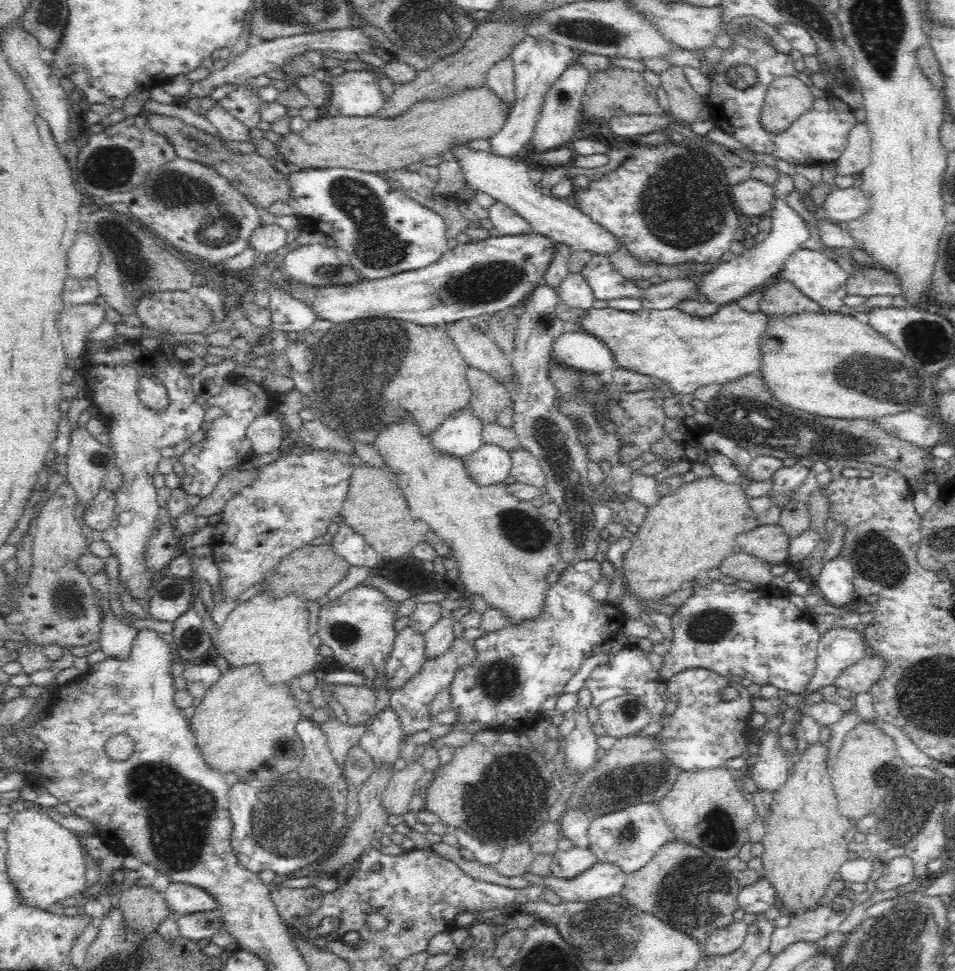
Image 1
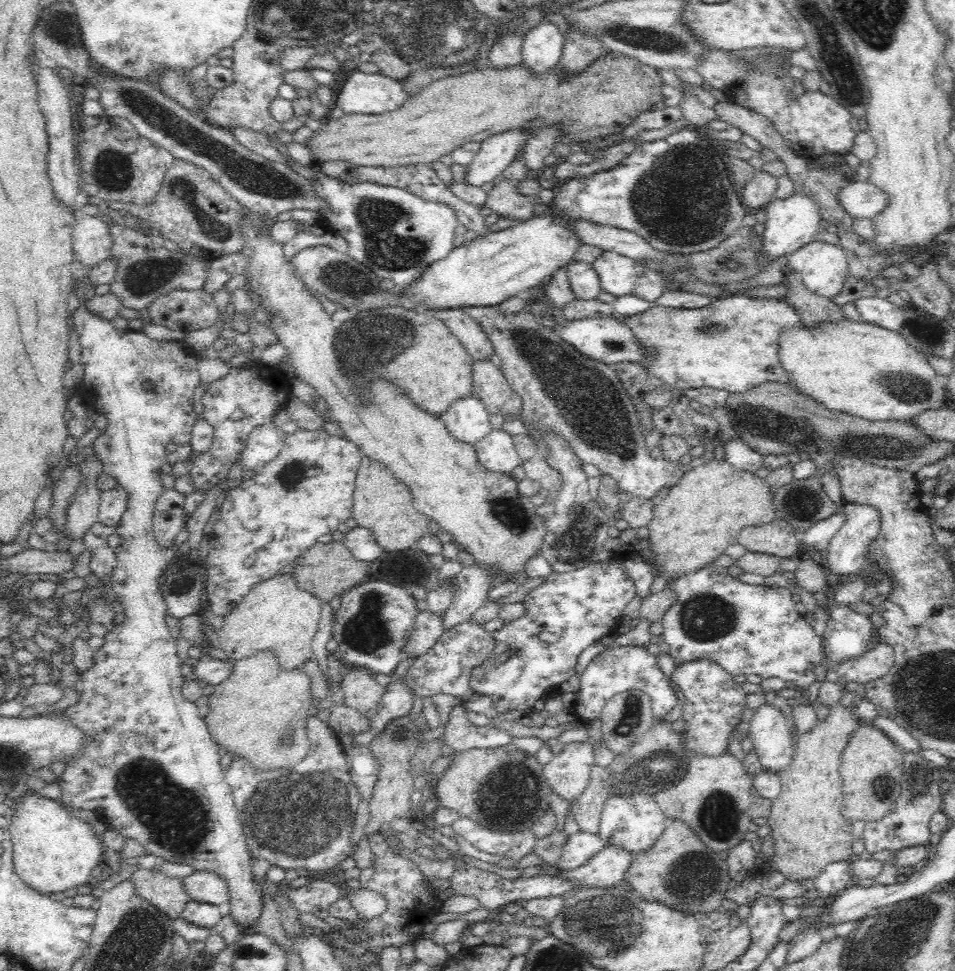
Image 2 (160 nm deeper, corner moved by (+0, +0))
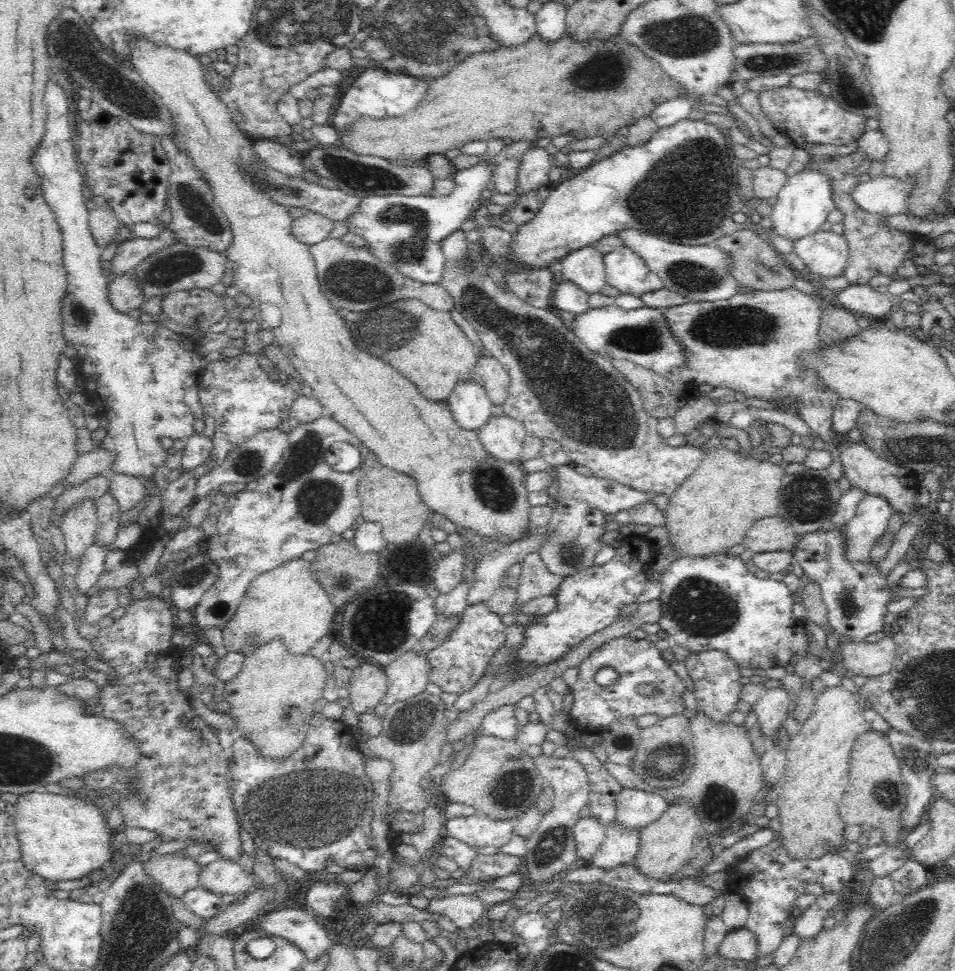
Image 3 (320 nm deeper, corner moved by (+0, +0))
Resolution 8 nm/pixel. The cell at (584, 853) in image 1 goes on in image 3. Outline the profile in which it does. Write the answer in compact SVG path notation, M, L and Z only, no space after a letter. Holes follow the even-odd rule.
M592 815L580 817L573 828L576 854L580 863L587 864L606 836L606 826Z

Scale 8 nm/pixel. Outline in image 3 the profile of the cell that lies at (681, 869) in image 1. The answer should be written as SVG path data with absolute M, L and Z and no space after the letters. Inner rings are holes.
M681 799L670 802L658 820L642 828L639 849L633 858L634 864L644 874L659 881L660 878L668 878L671 881L680 880L684 876L695 876L699 881L700 874L704 874L702 866L712 860L706 835L707 832L698 813L688 801Z

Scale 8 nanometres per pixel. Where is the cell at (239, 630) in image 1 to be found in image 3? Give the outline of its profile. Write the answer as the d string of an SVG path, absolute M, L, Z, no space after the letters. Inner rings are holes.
M294 558L250 582L234 616L222 627L223 645L227 652L240 651L246 646L248 636L253 634L262 645L273 638L284 638L288 651L306 655L326 632L330 632L334 616L336 608L312 573L312 562Z

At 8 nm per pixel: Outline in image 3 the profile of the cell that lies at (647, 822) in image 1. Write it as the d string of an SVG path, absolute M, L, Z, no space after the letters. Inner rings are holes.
M623 788L616 802L615 821L626 828L642 830L646 824L660 818L668 802L658 793L636 788Z

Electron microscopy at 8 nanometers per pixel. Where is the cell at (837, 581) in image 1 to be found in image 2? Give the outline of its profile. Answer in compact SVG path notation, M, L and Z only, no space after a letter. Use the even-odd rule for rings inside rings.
M860 503L844 504L848 520L842 526L841 530L831 539L827 549L827 555L824 559L824 567L830 578L838 576L851 579L858 576L861 572L868 569L868 552L870 552L870 544L880 536L880 528L882 528L882 519L880 513L869 505Z

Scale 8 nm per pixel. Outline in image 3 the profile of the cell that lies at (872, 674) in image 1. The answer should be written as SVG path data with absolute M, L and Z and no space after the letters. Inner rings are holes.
M878 635L858 643L848 642L841 647L841 666L867 677L886 674L892 668L897 650L896 641L887 635Z

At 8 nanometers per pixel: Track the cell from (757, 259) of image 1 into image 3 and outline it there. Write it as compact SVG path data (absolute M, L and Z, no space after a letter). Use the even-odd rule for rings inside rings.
M816 167L804 168L795 176L788 177L787 183L782 186L776 196L777 202L770 214L772 228L775 228L778 234L795 241L806 234L818 232L820 224L827 219L829 212L837 208L833 199L830 177Z

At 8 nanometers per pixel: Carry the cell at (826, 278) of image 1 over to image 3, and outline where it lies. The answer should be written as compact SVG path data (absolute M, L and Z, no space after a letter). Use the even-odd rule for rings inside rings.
M818 230L794 241L793 251L814 276L840 276L849 261L849 244L843 233Z

